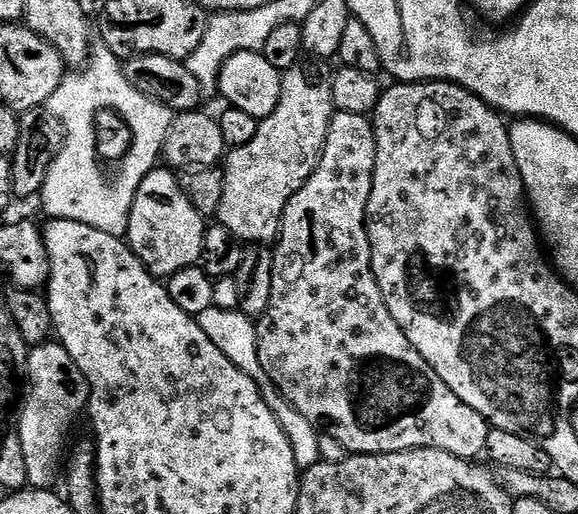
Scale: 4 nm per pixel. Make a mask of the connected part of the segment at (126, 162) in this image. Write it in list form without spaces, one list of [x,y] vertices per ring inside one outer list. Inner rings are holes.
[[[85,68],[83,70],[84,77],[80,74],[80,71],[76,71],[73,75],[65,76],[64,81],[62,83],[58,83],[58,91],[54,91],[54,95],[51,99],[48,100],[48,104],[46,106],[47,112],[51,114],[53,118],[62,126],[62,144],[60,147],[60,154],[56,156],[54,159],[54,163],[50,167],[50,171],[46,175],[46,183],[40,188],[38,194],[38,201],[41,201],[44,204],[44,209],[49,214],[47,215],[52,219],[66,219],[67,221],[77,221],[78,223],[86,223],[86,227],[94,227],[98,231],[106,231],[106,235],[114,235],[115,237],[123,238],[125,234],[128,232],[128,216],[130,215],[130,207],[134,203],[134,195],[138,191],[138,187],[142,183],[142,179],[146,179],[146,175],[150,175],[150,171],[152,169],[157,168],[158,162],[161,160],[164,144],[166,143],[166,131],[170,131],[170,123],[172,122],[172,118],[174,116],[174,111],[170,107],[166,107],[160,101],[155,101],[154,99],[150,99],[146,95],[142,95],[142,91],[138,91],[134,88],[134,86],[126,80],[123,72],[119,68],[116,69],[88,69]],[[99,109],[113,109],[114,112],[117,113],[118,116],[124,117],[123,124],[127,127],[130,132],[132,132],[132,140],[130,142],[130,148],[128,150],[128,154],[122,158],[119,162],[118,168],[120,170],[116,173],[116,178],[113,179],[112,182],[109,183],[106,178],[104,178],[104,173],[100,170],[100,165],[102,166],[101,158],[98,156],[96,152],[96,143],[98,140],[98,134],[96,134],[96,112]]]

